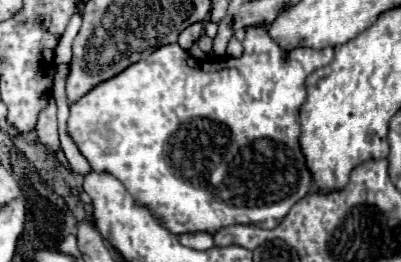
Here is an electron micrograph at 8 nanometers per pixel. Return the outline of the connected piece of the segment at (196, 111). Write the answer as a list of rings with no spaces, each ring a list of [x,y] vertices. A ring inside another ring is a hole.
[[[258,24],[246,29],[244,38],[244,54],[240,58],[222,58],[222,60],[194,60],[186,50],[182,50],[178,44],[168,44],[168,48],[158,48],[148,56],[148,60],[140,60],[140,64],[130,64],[124,68],[124,72],[112,76],[110,80],[94,86],[88,94],[84,94],[78,102],[70,106],[70,118],[66,122],[68,136],[76,142],[80,154],[90,162],[94,172],[108,172],[116,176],[132,194],[134,202],[138,206],[146,206],[152,216],[172,234],[194,234],[194,232],[218,232],[224,226],[238,224],[240,218],[246,220],[246,224],[262,224],[264,220],[276,220],[282,222],[282,218],[290,212],[290,208],[302,200],[310,188],[312,188],[312,174],[306,166],[298,136],[300,136],[300,122],[298,122],[298,110],[306,102],[306,86],[304,80],[310,72],[330,64],[334,60],[334,48],[296,48],[294,52],[286,54],[270,36],[265,24]]]

